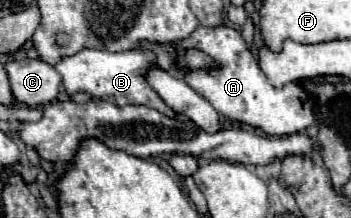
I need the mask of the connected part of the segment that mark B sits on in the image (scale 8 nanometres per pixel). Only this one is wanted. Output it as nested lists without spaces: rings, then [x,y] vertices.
[[[81,49],[75,55],[69,57],[61,57],[53,67],[55,71],[61,75],[61,83],[67,95],[85,91],[93,97],[99,97],[103,101],[109,103],[117,103],[117,105],[145,105],[151,109],[161,111],[163,115],[173,117],[175,111],[171,111],[163,99],[147,85],[143,73],[155,65],[153,55],[149,55],[147,51],[139,51],[139,49],[131,49],[131,51],[123,51],[123,53],[111,53],[111,51],[99,51],[99,49]]]

